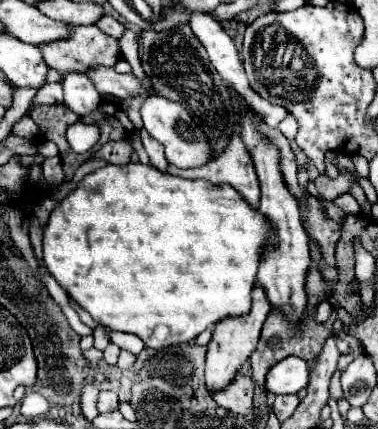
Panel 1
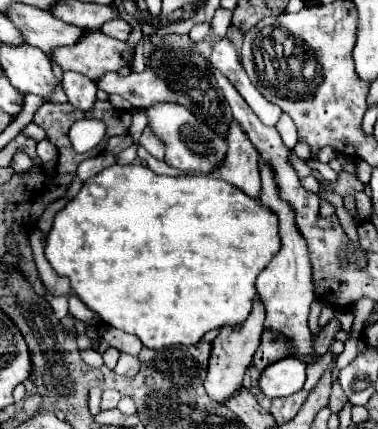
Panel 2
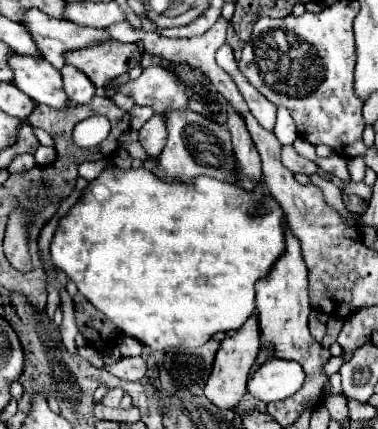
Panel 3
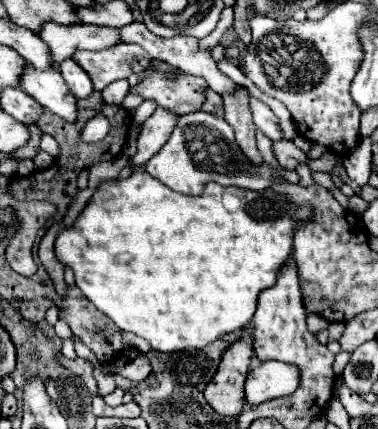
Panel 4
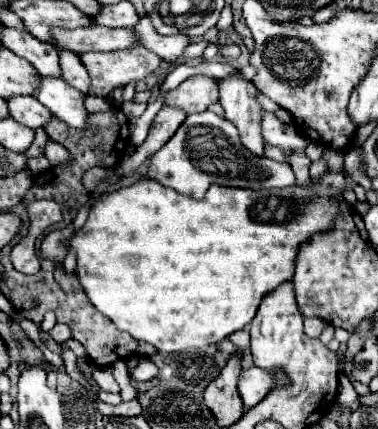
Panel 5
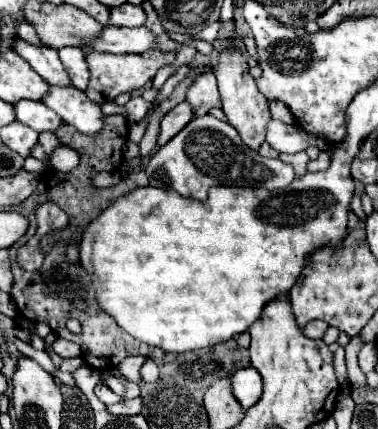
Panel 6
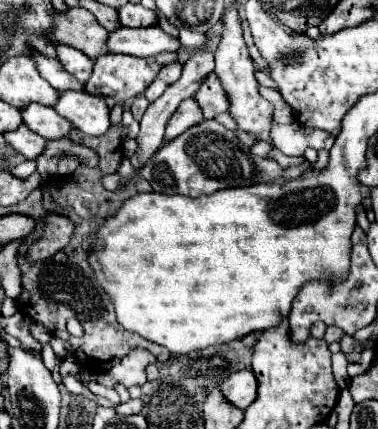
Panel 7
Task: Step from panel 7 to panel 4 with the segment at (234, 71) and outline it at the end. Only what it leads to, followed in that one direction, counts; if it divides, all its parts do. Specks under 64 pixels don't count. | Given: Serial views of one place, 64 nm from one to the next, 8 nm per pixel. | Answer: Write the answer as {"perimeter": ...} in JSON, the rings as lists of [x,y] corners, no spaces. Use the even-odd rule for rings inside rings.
{"perimeter":[[[238,88],[238,92],[234,96],[224,94],[222,98],[224,98],[224,110],[226,110],[224,118],[234,128],[236,144],[240,146],[244,156],[248,156],[248,160],[252,160],[252,164],[260,166],[262,156],[256,148],[256,138],[254,138],[256,128],[254,128],[252,114],[248,108],[248,92],[244,92],[244,88]]]}

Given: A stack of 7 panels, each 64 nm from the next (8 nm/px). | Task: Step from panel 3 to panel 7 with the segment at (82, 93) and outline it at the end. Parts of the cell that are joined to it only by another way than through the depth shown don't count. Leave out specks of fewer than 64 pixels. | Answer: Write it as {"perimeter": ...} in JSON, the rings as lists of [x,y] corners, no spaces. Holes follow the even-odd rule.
{"perimeter":[[[58,44],[56,52],[58,52],[58,60],[66,68],[66,72],[70,72],[76,80],[86,84],[88,76],[92,74],[92,58],[84,56],[84,52],[70,48],[66,44]]]}

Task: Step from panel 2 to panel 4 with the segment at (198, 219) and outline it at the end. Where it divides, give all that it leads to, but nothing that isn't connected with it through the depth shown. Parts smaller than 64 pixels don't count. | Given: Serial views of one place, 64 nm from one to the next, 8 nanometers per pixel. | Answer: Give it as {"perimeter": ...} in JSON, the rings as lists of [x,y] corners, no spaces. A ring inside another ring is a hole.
{"perimeter":[[[134,170],[128,178],[114,178],[114,180],[100,182],[98,192],[92,194],[90,202],[78,214],[74,224],[64,228],[58,234],[56,244],[54,244],[54,252],[56,252],[56,258],[66,268],[72,268],[72,272],[76,276],[76,286],[84,292],[84,296],[100,312],[104,312],[120,330],[126,330],[126,332],[132,332],[136,336],[146,338],[150,342],[150,346],[158,352],[171,353],[176,352],[176,350],[204,348],[210,342],[214,342],[216,338],[220,338],[222,334],[236,332],[252,320],[254,310],[256,310],[256,298],[258,298],[260,290],[274,286],[282,264],[288,260],[288,256],[292,252],[292,234],[294,234],[296,222],[308,220],[310,212],[312,210],[306,206],[300,206],[300,208],[290,206],[286,200],[282,200],[270,188],[266,188],[262,192],[254,192],[254,190],[246,190],[246,188],[238,188],[238,186],[226,186],[224,188],[216,182],[208,182],[200,196],[186,196],[186,194],[174,192],[172,188],[162,184],[160,180],[152,178],[146,170]]]}

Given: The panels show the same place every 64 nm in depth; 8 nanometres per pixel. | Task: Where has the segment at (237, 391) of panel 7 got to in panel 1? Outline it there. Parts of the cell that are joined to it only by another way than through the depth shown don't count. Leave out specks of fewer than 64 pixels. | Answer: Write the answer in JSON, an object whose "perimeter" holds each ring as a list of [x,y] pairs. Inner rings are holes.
{"perimeter":[[[288,356],[280,360],[266,376],[266,388],[274,394],[296,394],[308,386],[308,364],[304,358]]]}

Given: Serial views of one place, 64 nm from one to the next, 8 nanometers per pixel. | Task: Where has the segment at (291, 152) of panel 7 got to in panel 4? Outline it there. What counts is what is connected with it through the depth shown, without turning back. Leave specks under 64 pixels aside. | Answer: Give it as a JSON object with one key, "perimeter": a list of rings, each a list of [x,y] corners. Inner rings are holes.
{"perimeter":[[[250,94],[250,110],[252,110],[254,124],[256,124],[258,130],[262,130],[272,140],[280,140],[282,138],[282,132],[278,128],[278,118],[274,116],[274,112],[262,100],[258,100],[252,94]]]}

